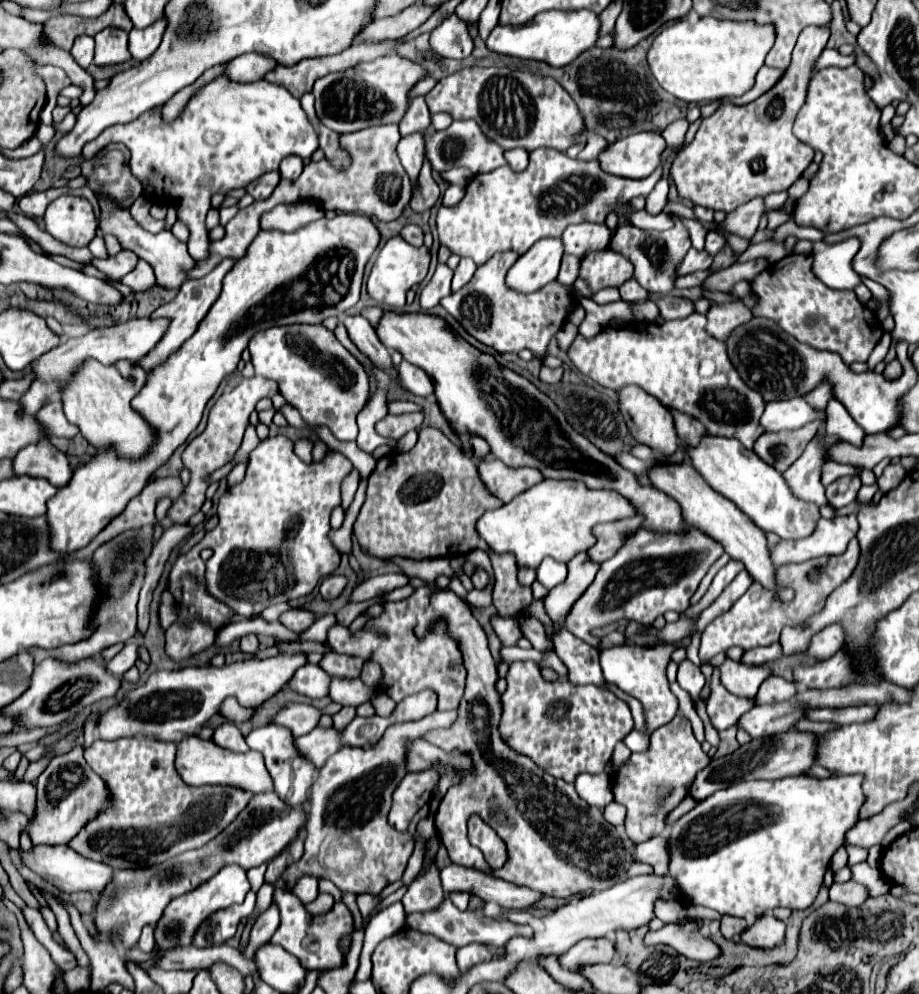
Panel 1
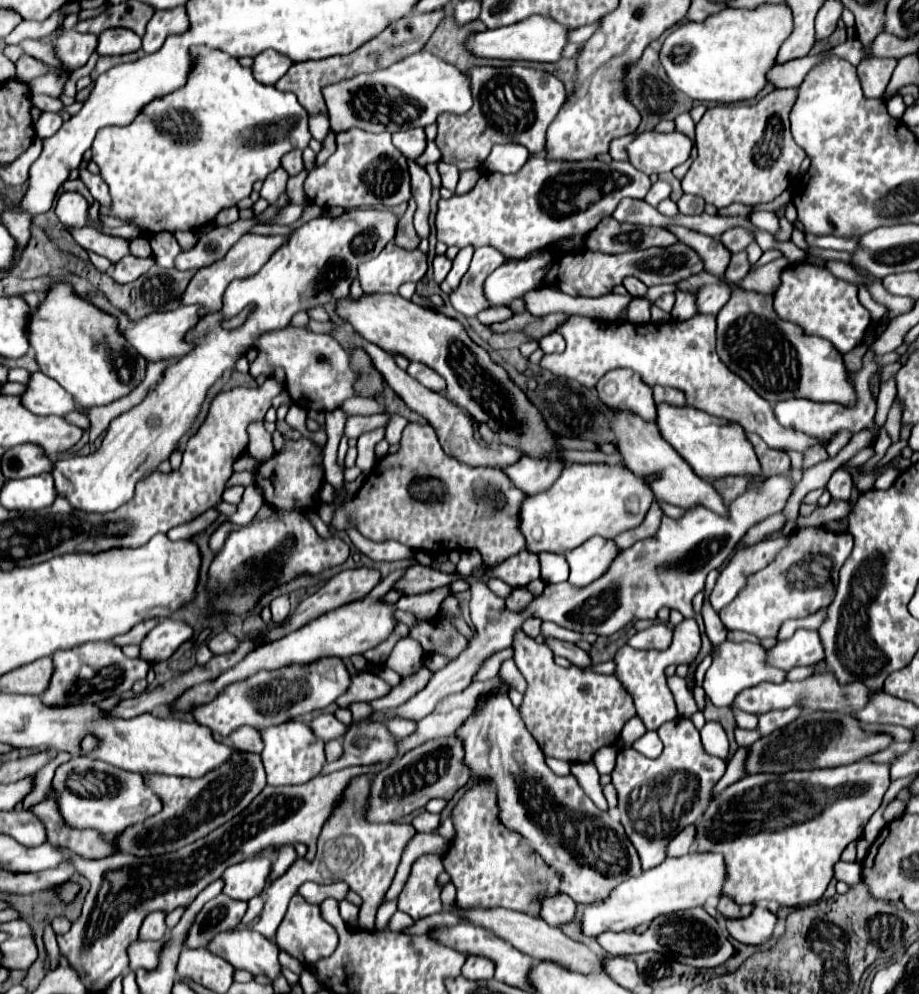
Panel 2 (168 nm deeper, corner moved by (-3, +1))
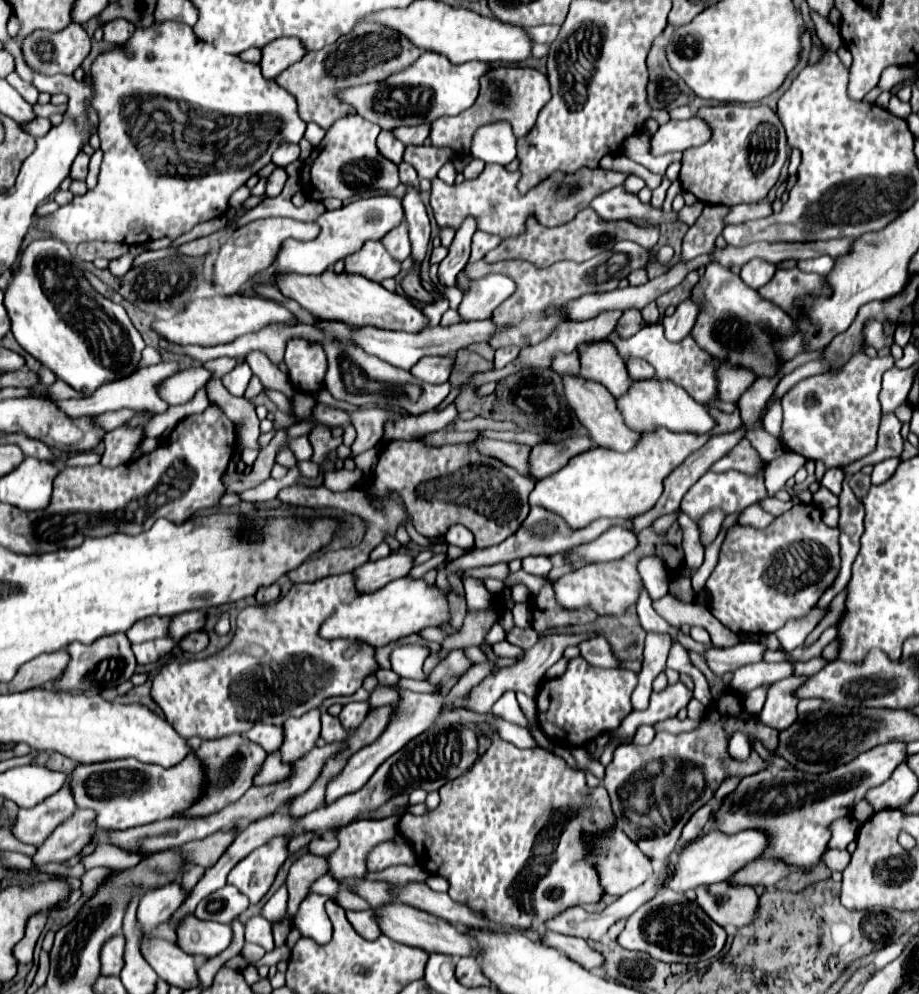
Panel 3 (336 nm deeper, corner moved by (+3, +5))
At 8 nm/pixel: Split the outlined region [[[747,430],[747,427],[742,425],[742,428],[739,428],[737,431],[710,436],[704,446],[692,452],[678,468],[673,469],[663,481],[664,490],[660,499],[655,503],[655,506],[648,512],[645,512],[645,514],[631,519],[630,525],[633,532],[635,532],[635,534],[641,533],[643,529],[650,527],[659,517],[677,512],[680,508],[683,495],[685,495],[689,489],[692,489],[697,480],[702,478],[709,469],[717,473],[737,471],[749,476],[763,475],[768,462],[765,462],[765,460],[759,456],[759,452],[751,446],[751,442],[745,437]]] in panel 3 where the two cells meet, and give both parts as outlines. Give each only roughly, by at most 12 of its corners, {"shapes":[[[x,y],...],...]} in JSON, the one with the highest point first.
{"shapes":[[[747,427],[710,436],[663,481],[655,506],[631,519],[635,534],[677,512],[683,495],[732,450]],[[744,437],[710,469],[763,475],[767,464]]]}

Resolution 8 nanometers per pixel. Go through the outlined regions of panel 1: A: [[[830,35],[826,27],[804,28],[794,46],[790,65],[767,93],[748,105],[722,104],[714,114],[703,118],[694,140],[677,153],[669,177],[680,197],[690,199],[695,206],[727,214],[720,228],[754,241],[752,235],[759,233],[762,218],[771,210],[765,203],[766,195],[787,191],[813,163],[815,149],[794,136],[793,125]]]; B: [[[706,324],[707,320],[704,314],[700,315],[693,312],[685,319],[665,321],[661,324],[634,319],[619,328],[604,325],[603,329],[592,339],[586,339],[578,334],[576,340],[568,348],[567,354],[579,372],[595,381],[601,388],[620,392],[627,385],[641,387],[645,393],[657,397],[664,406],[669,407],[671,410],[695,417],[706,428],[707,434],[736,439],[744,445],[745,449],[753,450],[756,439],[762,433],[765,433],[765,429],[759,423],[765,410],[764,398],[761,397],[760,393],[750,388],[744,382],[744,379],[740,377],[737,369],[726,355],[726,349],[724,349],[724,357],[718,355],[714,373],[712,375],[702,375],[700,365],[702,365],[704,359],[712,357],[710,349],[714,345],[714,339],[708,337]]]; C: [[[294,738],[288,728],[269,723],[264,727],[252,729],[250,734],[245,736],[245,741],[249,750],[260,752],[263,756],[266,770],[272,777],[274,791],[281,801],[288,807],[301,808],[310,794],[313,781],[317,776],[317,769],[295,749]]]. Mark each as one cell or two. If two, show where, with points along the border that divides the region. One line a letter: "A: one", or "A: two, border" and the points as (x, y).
A: two, border (764, 198), (762, 196), (755, 196), (726, 213)
B: one
C: one

